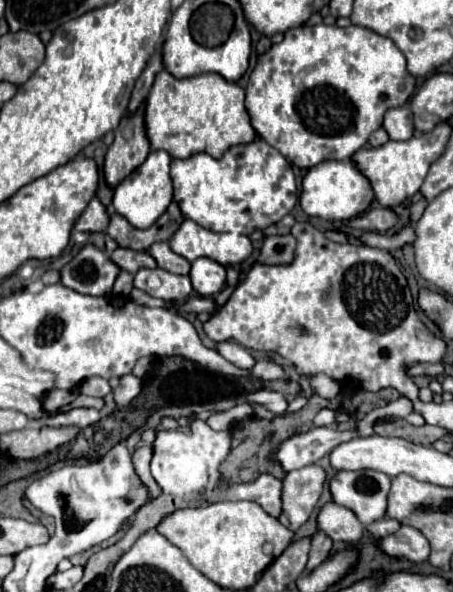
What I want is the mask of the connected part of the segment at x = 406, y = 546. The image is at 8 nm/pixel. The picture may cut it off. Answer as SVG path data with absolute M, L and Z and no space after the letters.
M401 526L395 534L381 538L377 542L377 546L381 548L381 552L385 556L397 558L397 560L411 560L411 562L419 564L429 558L427 538L411 526Z

